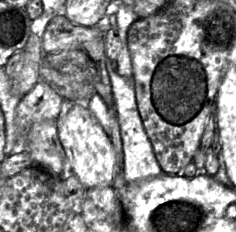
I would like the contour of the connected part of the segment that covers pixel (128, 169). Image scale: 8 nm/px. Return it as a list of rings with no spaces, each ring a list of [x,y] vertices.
[[[107,57],[106,67],[110,75],[113,95],[118,111],[118,121],[124,150],[124,173],[126,183],[137,182],[164,174],[156,159],[153,146],[145,131],[139,113],[133,76],[132,78],[123,78],[120,76],[112,68],[112,63],[107,59]]]

